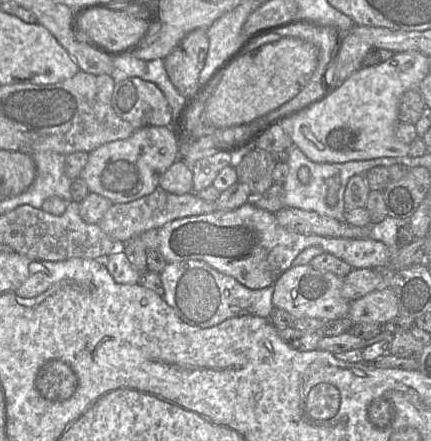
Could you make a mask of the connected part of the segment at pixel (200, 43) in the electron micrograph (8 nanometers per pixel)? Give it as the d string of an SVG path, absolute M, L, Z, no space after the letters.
M196 29L164 58L168 77L184 98L192 94L200 83L199 75L205 66L208 49L207 30Z

